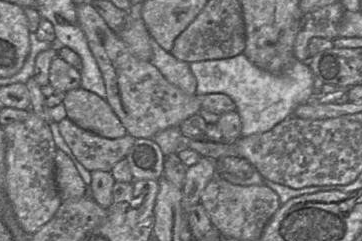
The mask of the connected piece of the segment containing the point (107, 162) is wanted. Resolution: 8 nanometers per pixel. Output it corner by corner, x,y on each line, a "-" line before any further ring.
68,118
59,121
58,127
74,156
89,171
111,172
136,140
130,134
116,139
105,138
80,128

